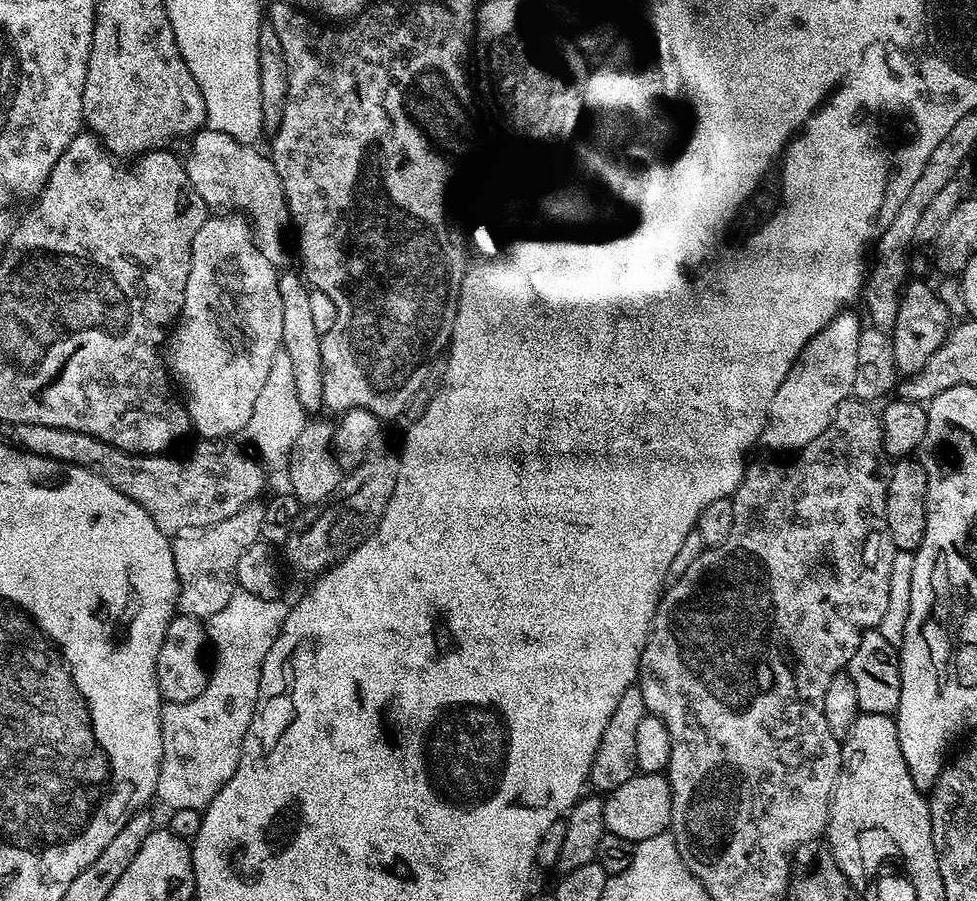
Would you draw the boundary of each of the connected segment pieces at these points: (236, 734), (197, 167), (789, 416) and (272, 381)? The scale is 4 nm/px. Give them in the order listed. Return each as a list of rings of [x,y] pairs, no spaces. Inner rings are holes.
[[[237,590],[214,614],[206,620],[208,638],[211,647],[216,648],[216,661],[211,661],[210,675],[206,690],[198,694],[185,704],[163,705],[160,714],[160,725],[162,726],[162,762],[158,774],[158,786],[156,796],[158,800],[168,807],[168,810],[203,810],[209,802],[222,790],[222,786],[234,774],[234,770],[240,761],[240,751],[244,745],[244,735],[256,713],[256,699],[260,689],[260,671],[264,665],[266,654],[270,654],[270,646],[280,633],[280,627],[286,622],[289,605],[283,604],[283,599],[277,598],[267,600],[255,597],[254,594]]]
[[[203,127],[195,136],[187,141],[188,157],[183,157],[182,163],[194,190],[198,190],[200,197],[209,209],[219,210],[224,214],[243,214],[252,225],[252,234],[257,246],[270,258],[270,262],[277,266],[288,260],[288,252],[284,249],[284,227],[289,227],[290,217],[288,215],[288,203],[282,190],[282,182],[278,178],[278,170],[274,170],[271,159],[264,156],[252,144],[243,144],[230,134],[222,134],[210,127]]]
[[[845,310],[806,342],[800,356],[793,362],[790,374],[786,374],[782,386],[778,386],[774,402],[770,402],[768,421],[759,439],[761,445],[792,454],[814,442],[818,434],[828,429],[840,403],[852,396],[861,331],[859,318],[852,310]]]
[[[278,351],[274,354],[274,362],[270,362],[266,383],[258,393],[258,402],[254,402],[254,414],[250,414],[250,422],[244,427],[243,439],[248,439],[256,447],[255,455],[269,469],[284,470],[288,467],[288,458],[292,455],[292,448],[298,442],[298,434],[302,434],[305,423],[306,413],[302,402],[298,402],[298,389],[294,386],[294,365],[290,363],[290,354]]]

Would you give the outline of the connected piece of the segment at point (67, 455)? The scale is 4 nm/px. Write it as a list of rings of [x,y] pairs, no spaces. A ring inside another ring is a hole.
[[[18,424],[15,425],[16,432],[10,437],[11,443],[19,448],[21,452],[29,452],[35,456],[45,456],[51,460],[57,460],[63,464],[73,464],[74,466],[82,466],[86,470],[90,470],[94,474],[98,474],[98,478],[102,478],[106,482],[110,482],[110,486],[114,486],[114,490],[118,490],[122,494],[126,494],[126,498],[133,500],[138,506],[142,506],[142,510],[146,510],[146,514],[150,514],[150,518],[154,522],[154,526],[158,526],[158,530],[162,530],[165,536],[171,538],[180,535],[182,532],[192,532],[193,530],[203,530],[214,526],[218,522],[222,522],[226,518],[230,518],[230,514],[238,514],[238,510],[242,510],[248,504],[257,503],[261,499],[260,495],[264,492],[264,472],[266,468],[263,463],[255,455],[247,456],[244,452],[239,452],[236,448],[216,448],[220,446],[212,446],[209,452],[196,452],[193,456],[172,456],[173,454],[161,454],[159,456],[139,456],[133,452],[127,452],[121,448],[115,448],[113,444],[102,442],[98,438],[94,438],[90,434],[82,434],[78,430],[66,430],[58,426],[38,426],[37,424]]]

